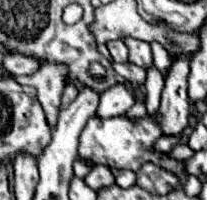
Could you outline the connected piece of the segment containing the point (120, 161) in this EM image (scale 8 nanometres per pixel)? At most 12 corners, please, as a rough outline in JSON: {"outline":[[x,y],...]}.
{"outline":[[91,116],[79,156],[137,172],[151,162],[185,182],[185,162],[153,148],[161,116]]}

